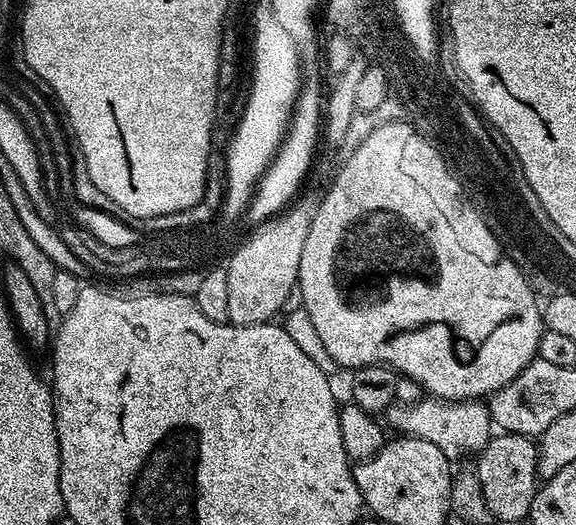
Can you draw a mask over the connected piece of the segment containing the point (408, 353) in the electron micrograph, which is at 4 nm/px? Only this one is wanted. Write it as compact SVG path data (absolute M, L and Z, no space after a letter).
M396 120L384 125L387 130L377 128L369 132L369 136L361 140L361 148L346 155L347 163L332 180L323 202L321 198L315 207L313 224L309 228L309 236L305 236L305 249L301 251L297 294L303 297L302 309L309 312L309 320L313 320L313 328L317 328L317 336L321 336L321 344L325 344L325 352L329 352L336 367L348 366L348 371L354 372L363 366L387 366L404 378L417 380L417 384L421 384L423 391L430 397L445 402L486 399L505 388L505 384L509 384L529 363L535 361L539 353L539 341L545 327L540 303L535 303L536 291L518 267L511 268L511 264L503 264L499 268L490 268L460 249L447 222L443 222L443 214L439 214L439 210L427 202L427 194L419 194L419 190L415 190L415 182L407 178L407 172L403 174L407 166L399 170L399 161L405 158L399 146L403 146L403 138L407 138L407 128L411 124L407 120Z

